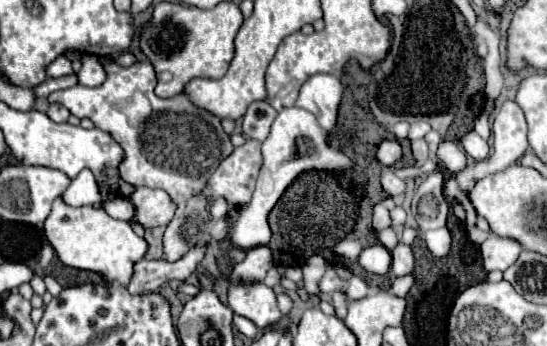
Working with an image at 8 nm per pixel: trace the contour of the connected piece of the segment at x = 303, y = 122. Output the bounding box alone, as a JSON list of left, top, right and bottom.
[252,107,352,215]

